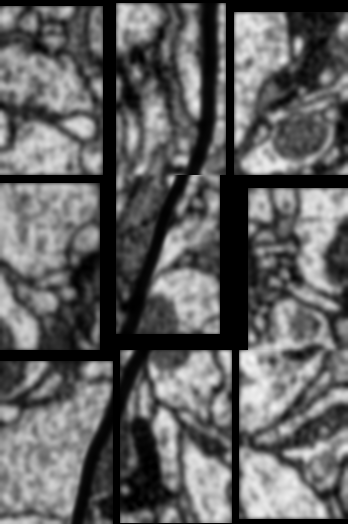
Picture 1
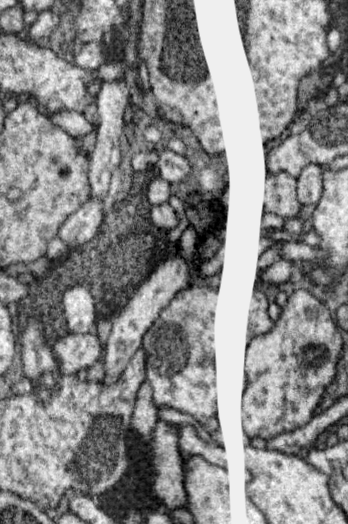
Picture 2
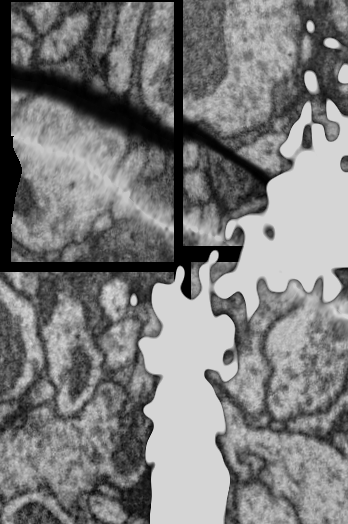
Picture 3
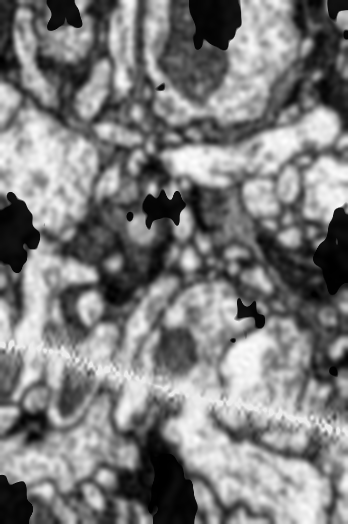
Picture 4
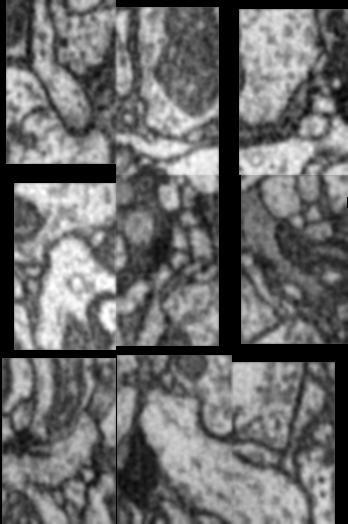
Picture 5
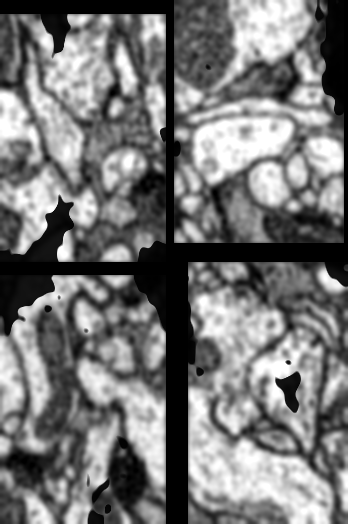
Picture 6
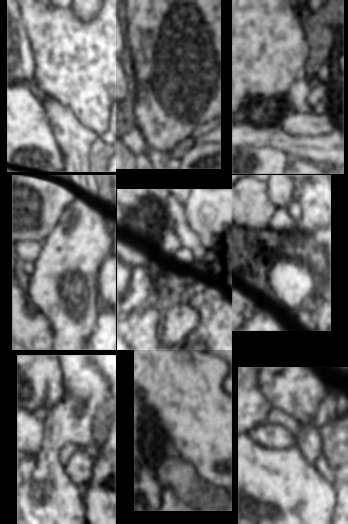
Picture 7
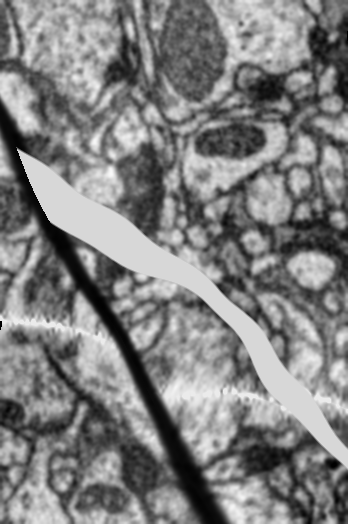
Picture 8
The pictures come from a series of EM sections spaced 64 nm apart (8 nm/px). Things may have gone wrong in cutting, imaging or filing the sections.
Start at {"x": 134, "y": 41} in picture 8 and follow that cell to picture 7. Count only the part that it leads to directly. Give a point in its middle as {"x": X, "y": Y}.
{"x": 116, "y": 40}

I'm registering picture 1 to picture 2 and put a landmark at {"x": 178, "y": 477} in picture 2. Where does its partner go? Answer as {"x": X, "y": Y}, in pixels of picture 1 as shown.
{"x": 181, "y": 471}

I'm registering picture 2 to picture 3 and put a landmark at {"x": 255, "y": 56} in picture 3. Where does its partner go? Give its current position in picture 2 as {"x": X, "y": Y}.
{"x": 282, "y": 52}

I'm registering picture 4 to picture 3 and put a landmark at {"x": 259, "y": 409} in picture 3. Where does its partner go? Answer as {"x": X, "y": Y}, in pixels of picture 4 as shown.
{"x": 239, "y": 423}

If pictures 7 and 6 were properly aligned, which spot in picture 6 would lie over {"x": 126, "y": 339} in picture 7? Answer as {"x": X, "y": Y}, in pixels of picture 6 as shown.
{"x": 108, "y": 357}

